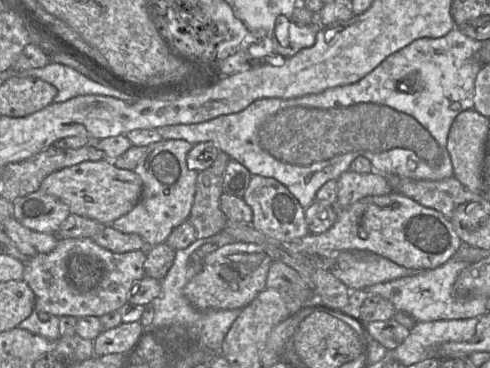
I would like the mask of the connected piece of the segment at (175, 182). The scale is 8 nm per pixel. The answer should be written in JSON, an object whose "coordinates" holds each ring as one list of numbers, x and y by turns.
{"coordinates":[[183,139,161,140,146,146,134,172,142,180,142,195,134,208,110,225,124,233,140,235,147,247,164,243,172,230,188,220,196,192,198,171,187,167,186,156,193,144]]}

